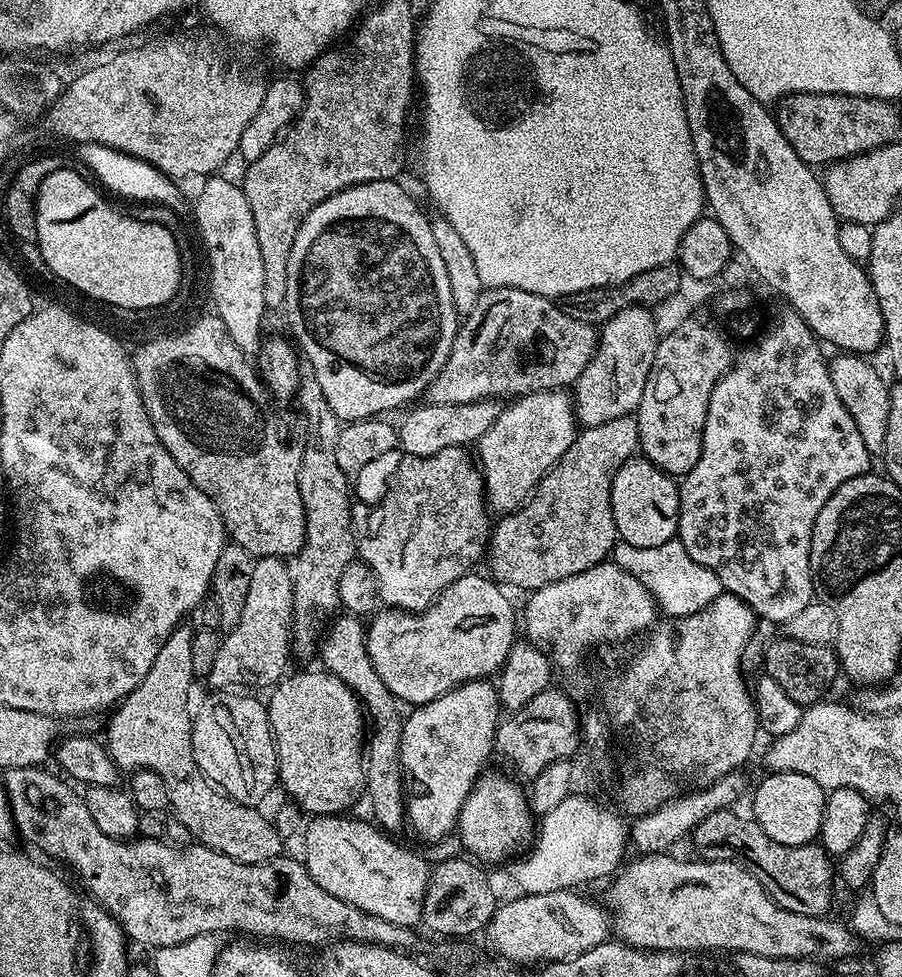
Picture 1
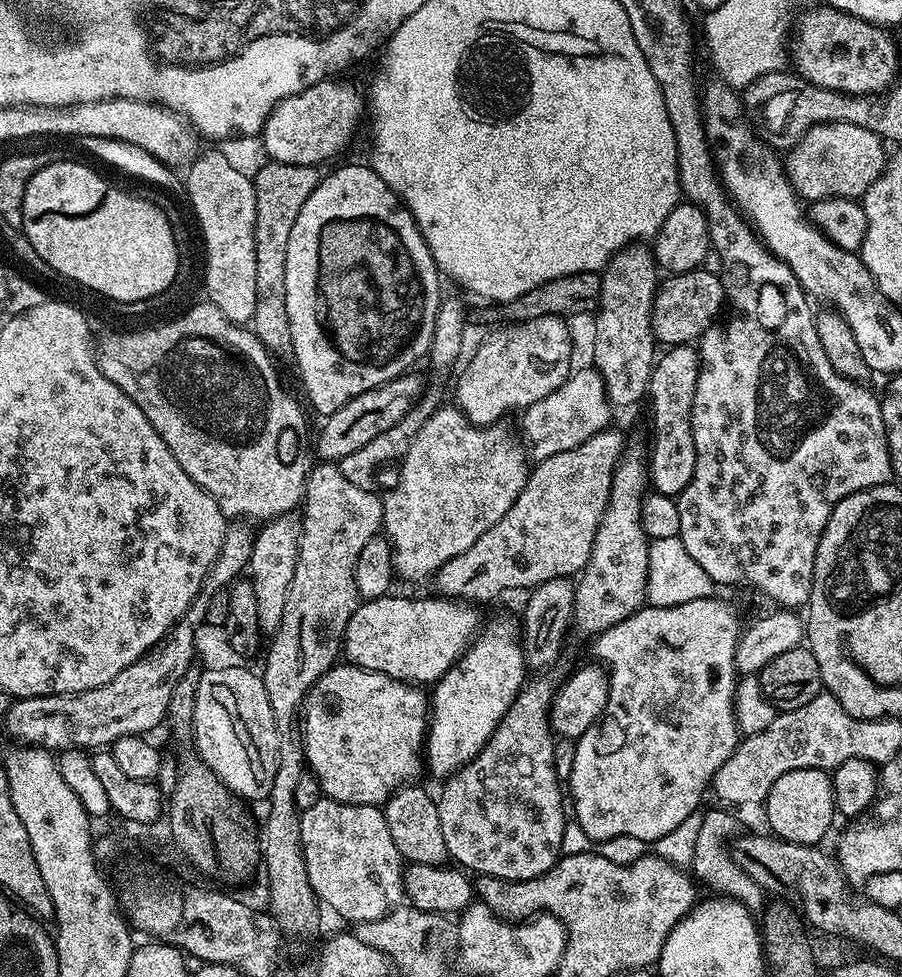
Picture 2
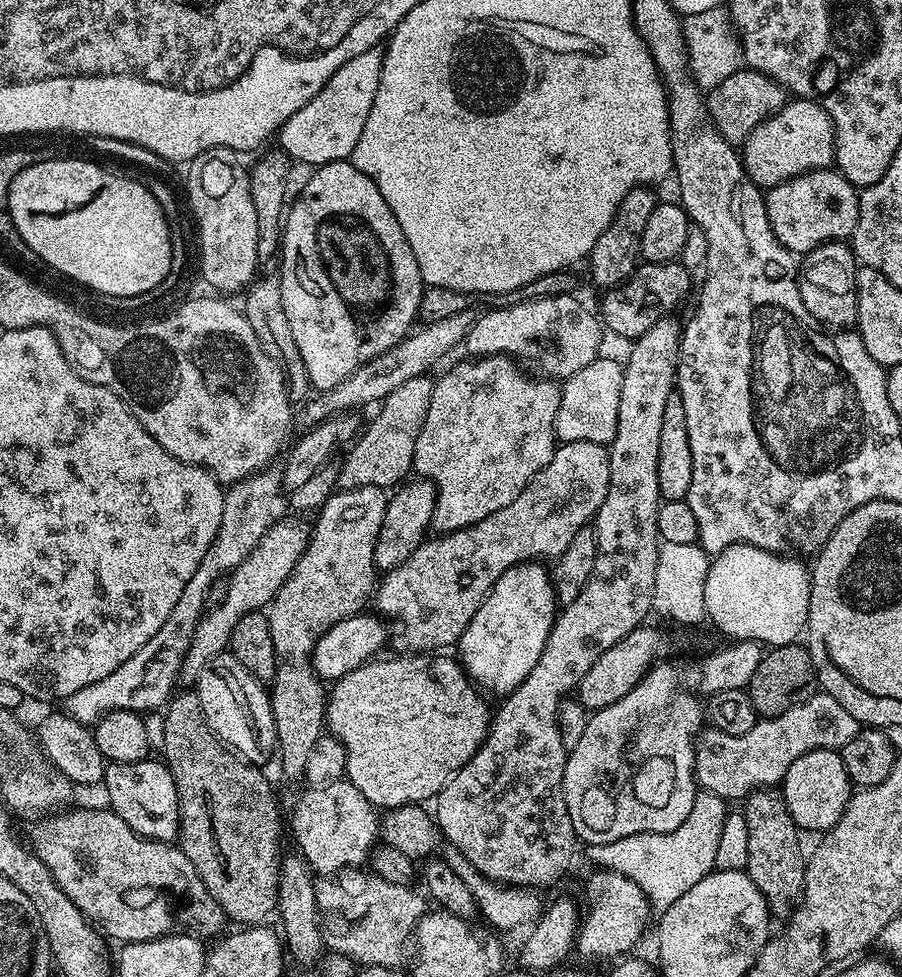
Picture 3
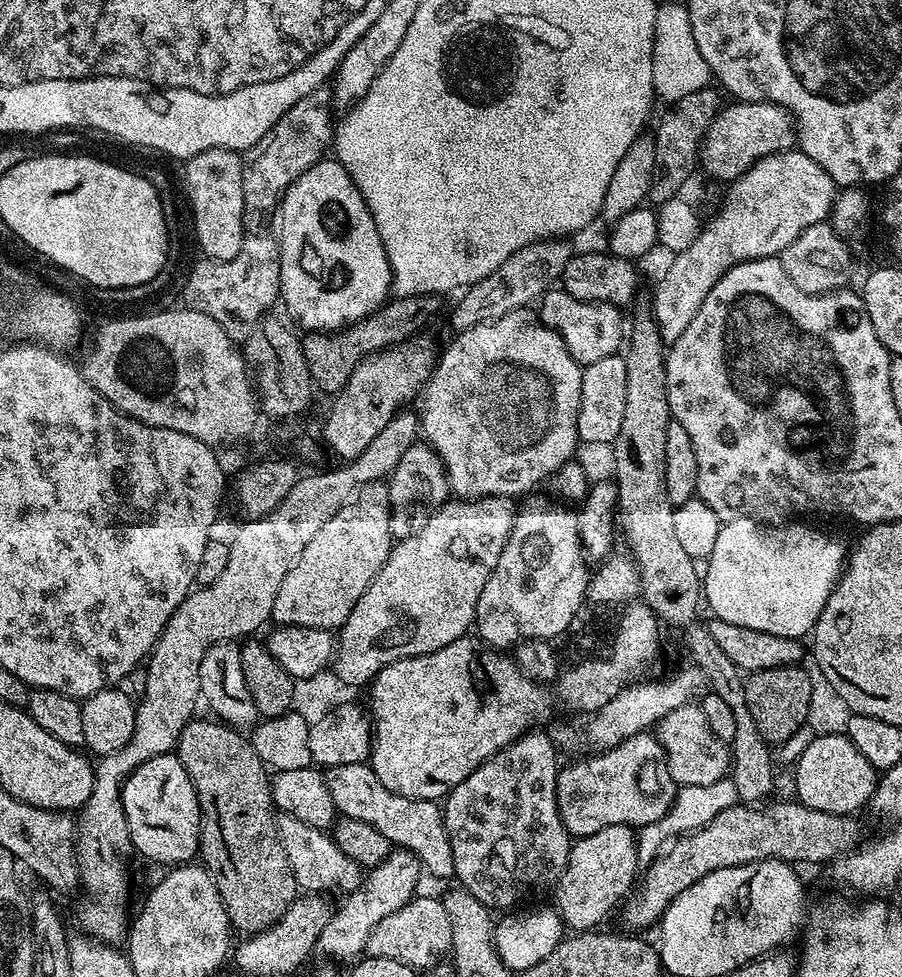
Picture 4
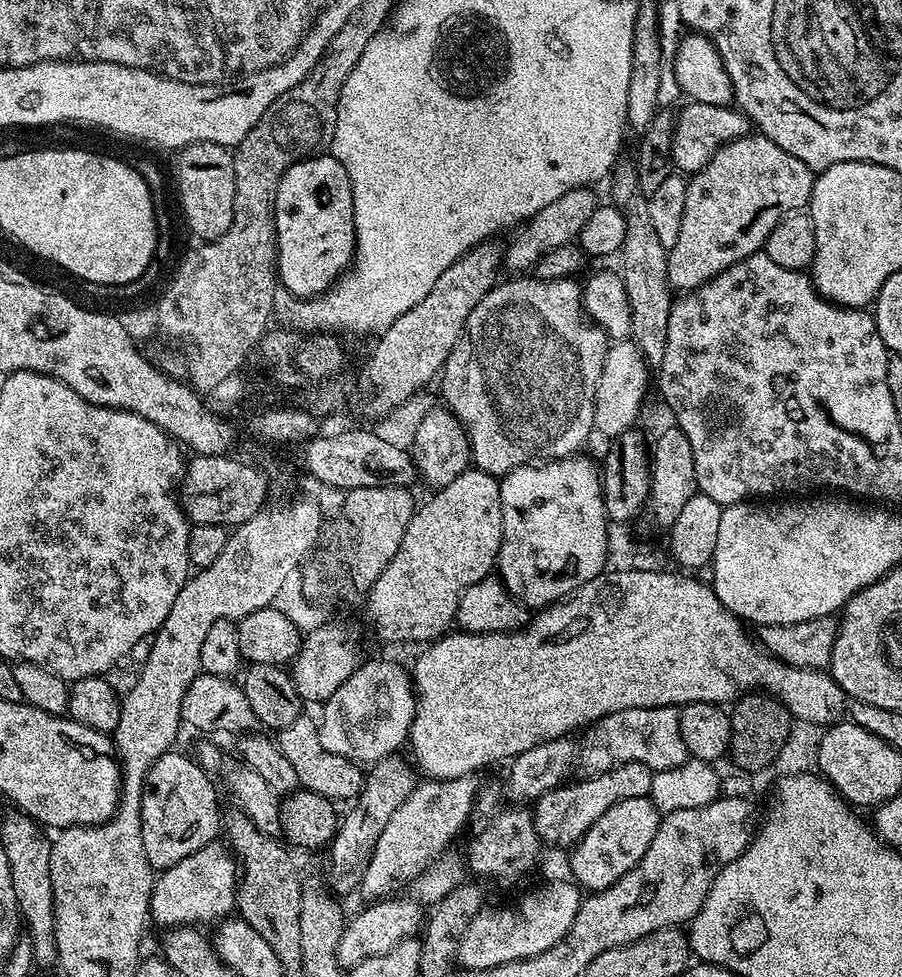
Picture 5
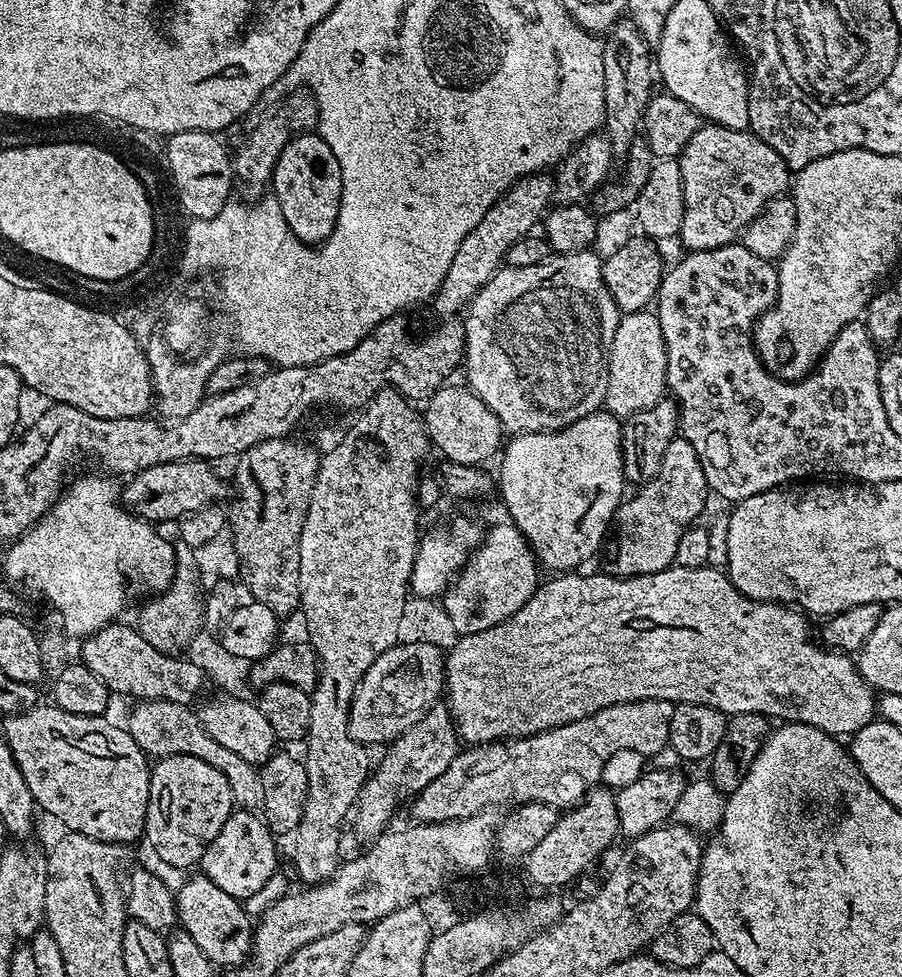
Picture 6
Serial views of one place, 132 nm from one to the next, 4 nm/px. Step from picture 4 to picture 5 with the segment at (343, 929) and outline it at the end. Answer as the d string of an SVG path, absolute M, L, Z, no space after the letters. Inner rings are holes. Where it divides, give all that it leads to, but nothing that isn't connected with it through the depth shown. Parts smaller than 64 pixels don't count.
M475 775L450 778L449 780L433 780L424 778L417 783L415 790L394 810L390 822L386 822L386 830L378 837L378 846L374 846L374 854L370 858L370 866L366 866L366 874L362 878L358 889L359 895L372 896L368 898L384 898L389 895L391 888L399 884L407 885L427 870L435 860L445 855L448 843L459 834L465 831L470 817L474 812L476 797L481 791L482 784L476 781Z

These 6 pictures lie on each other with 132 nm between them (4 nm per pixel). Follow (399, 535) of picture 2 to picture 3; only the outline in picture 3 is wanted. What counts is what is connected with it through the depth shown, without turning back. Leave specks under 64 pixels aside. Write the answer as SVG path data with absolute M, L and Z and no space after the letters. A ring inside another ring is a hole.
M506 355L472 358L467 362L454 365L441 380L433 383L430 410L426 410L426 422L422 434L418 434L418 446L414 446L415 475L436 485L431 527L437 528L435 531L440 534L477 524L482 518L490 518L494 510L510 506L534 474L550 462L558 447L554 418L560 401L559 383L527 380L516 369L517 361Z

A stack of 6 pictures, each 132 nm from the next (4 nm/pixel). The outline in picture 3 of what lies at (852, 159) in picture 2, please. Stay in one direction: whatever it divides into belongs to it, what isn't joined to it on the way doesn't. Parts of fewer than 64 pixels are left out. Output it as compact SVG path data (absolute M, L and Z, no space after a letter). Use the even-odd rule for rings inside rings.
M789 99L777 112L767 116L742 145L746 174L761 190L773 188L807 172L831 169L835 158L836 131L832 128L830 114L826 114L815 100Z

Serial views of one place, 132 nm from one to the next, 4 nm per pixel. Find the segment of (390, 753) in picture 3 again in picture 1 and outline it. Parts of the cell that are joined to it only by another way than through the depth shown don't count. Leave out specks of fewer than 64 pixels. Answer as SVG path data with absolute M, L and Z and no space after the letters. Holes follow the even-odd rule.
M317 670L317 672L296 672L285 675L284 679L279 684L271 689L270 695L267 697L266 707L268 717L270 718L270 726L272 727L272 737L276 743L276 767L278 769L278 784L282 789L288 791L287 799L291 803L297 804L301 812L309 817L315 818L318 816L334 816L344 814L349 811L348 808L356 799L365 795L364 790L364 754L366 751L366 713L361 705L360 699L353 694L352 688L346 686L346 682L342 682L342 678L338 678L334 674Z

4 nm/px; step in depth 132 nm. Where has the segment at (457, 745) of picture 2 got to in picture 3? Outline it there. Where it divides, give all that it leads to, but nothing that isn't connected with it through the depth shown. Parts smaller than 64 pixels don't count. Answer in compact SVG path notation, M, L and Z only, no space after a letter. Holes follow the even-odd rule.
M529 562L515 564L506 570L488 591L482 606L474 610L474 618L470 618L470 626L466 626L460 639L458 659L469 679L485 693L493 692L497 698L513 692L526 674L534 670L557 618L552 578L549 569L544 567L543 563Z

